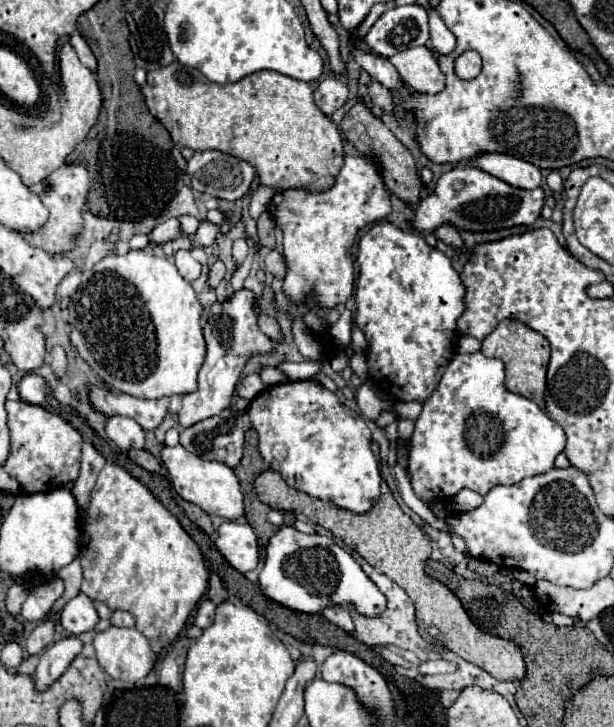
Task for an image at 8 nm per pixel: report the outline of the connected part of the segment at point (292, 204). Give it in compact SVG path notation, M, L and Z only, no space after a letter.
M346 156L330 190L320 194L308 194L304 190L276 192L268 212L284 234L282 244L288 274L282 292L288 294L294 304L304 304L306 296L310 296L318 306L334 308L344 304L354 290L352 244L356 234L370 222L384 220L390 214L390 200L380 168L364 156Z

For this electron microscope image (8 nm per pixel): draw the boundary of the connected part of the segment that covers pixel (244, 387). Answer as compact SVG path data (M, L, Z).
M254 372L254 374L248 374L248 376L240 382L240 386L238 386L238 396L246 398L246 400L252 400L260 390L262 390L262 380L260 380L258 372Z

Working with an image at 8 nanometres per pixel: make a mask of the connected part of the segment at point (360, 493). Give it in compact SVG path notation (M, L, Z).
M296 380L264 388L248 406L252 426L260 436L260 454L272 470L280 472L282 478L296 490L306 492L314 498L336 504L338 508L354 514L368 512L380 498L380 468L370 450L372 432L358 412L340 402L340 398L320 386L314 380Z

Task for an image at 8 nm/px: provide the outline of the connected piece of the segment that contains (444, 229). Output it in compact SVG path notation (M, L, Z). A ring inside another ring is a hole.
M438 226L438 230L434 230L434 236L438 240L444 240L446 244L456 246L456 248L462 246L462 240L460 240L460 236L458 236L458 232L456 232L454 226Z

